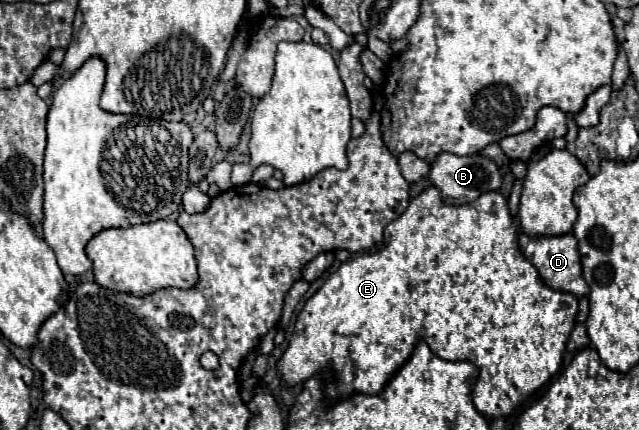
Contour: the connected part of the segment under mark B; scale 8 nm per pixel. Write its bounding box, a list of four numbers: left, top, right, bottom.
[430,154,504,206]

